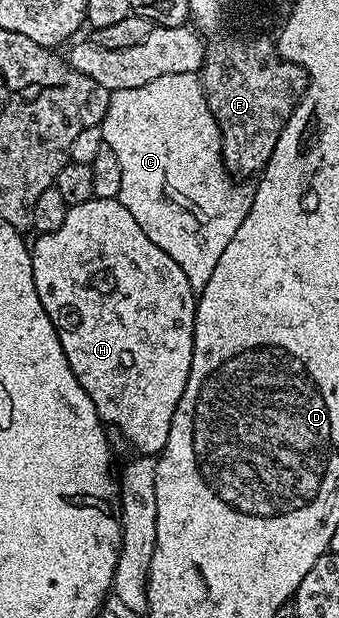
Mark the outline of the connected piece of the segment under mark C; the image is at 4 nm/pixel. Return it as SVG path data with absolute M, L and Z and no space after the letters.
M191 72L165 74L165 78L157 78L146 86L117 90L111 93L109 110L105 110L101 127L105 147L113 150L113 154L117 154L117 162L121 162L118 200L129 214L133 214L145 235L161 246L165 254L173 256L177 266L185 270L189 286L196 292L200 291L205 282L209 282L209 274L213 274L213 266L217 266L221 254L225 254L229 238L233 238L241 222L245 222L253 195L250 183L243 182L239 192L231 192L235 188L233 181L227 180L223 184L223 175L229 172L223 162L223 136L203 93L202 79Z

